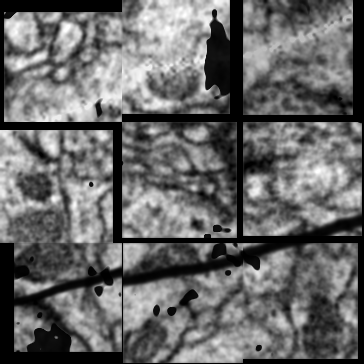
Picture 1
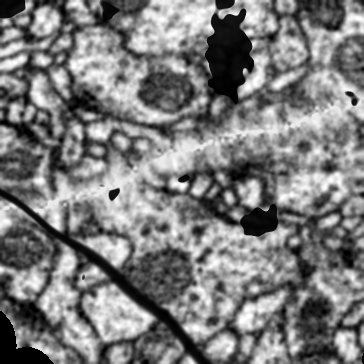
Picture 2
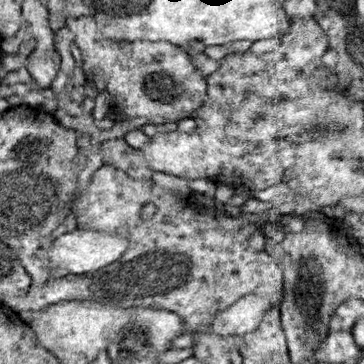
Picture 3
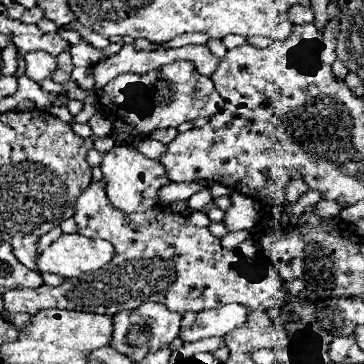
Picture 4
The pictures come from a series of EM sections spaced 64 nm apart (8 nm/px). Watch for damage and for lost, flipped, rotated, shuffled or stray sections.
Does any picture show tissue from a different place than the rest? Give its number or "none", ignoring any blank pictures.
none

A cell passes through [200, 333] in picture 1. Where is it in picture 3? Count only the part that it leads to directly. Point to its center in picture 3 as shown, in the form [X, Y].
[175, 356]

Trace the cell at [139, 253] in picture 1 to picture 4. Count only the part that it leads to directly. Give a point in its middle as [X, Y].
[71, 255]

